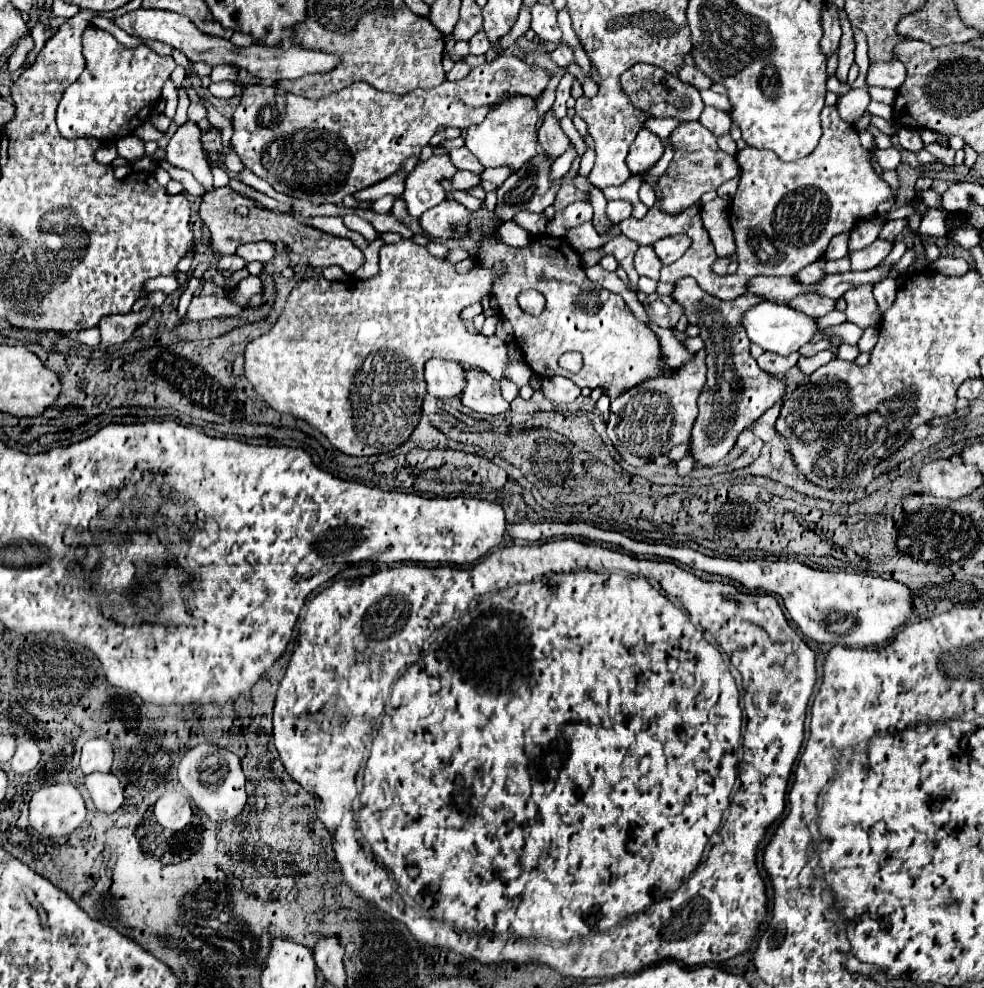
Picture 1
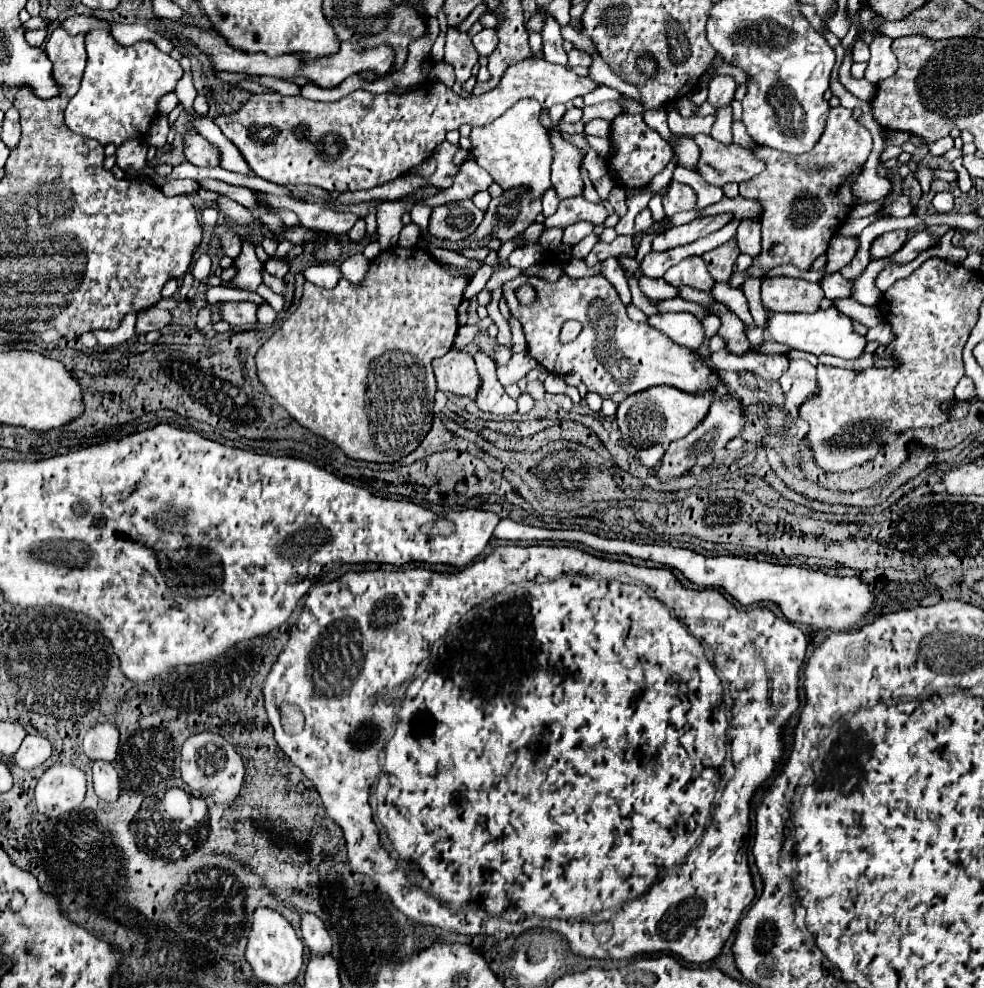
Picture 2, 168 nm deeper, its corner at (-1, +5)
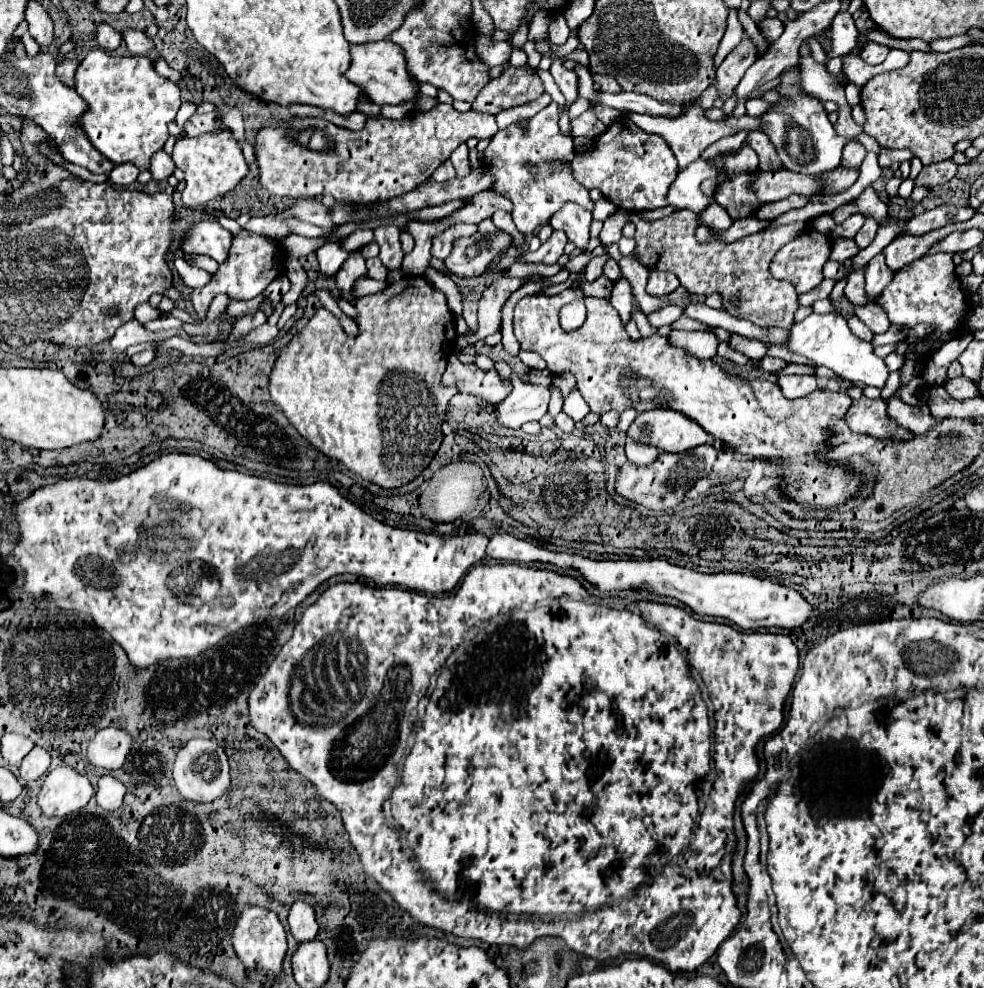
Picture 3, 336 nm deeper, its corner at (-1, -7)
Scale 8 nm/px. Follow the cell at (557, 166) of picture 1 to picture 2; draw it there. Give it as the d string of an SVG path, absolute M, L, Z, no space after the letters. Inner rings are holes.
M551 186L551 188L547 188L547 190L549 190L549 192L545 192L545 196L543 196L543 214L545 214L545 216L551 216L553 210L557 210L559 194L557 194L555 186Z

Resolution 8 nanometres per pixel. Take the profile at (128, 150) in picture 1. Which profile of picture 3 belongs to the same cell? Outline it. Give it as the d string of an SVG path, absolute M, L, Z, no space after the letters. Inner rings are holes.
M119 164L119 166L115 166L111 170L109 180L115 186L129 186L129 184L133 184L137 180L137 176L139 176L137 166L133 166L133 164Z

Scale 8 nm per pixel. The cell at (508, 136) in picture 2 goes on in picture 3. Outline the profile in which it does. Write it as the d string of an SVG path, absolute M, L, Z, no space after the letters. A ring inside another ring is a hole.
M551 102L545 110L529 118L527 130L521 130L517 124L511 124L509 128L497 132L485 150L483 168L495 176L493 190L511 198L515 206L513 222L517 230L523 234L533 234L539 226L547 224L547 220L557 210L561 210L565 202L575 202L587 210L593 210L589 192L579 182L575 182L569 170L569 160L573 160L573 150L575 150L573 140L561 134L557 122L559 122L559 108L557 102ZM557 158L565 158L567 164L563 164L563 168L553 168L553 160ZM527 164L535 164L539 168L537 178L529 174Z

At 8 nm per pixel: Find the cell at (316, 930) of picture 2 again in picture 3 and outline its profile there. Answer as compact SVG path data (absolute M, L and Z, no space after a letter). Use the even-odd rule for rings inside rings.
M295 900L291 904L287 922L289 922L291 934L295 936L297 942L313 940L319 934L319 924L317 924L317 918L315 918L315 910L305 900Z

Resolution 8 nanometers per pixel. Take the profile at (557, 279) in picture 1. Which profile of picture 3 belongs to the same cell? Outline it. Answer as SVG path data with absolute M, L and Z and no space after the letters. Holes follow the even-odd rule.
M567 288L557 296L529 296L517 302L515 314L513 314L513 332L521 344L521 350L533 350L537 352L545 362L551 374L571 372L577 378L577 386L585 402L591 406L591 412L603 414L609 410L623 412L627 408L633 408L637 412L653 410L653 408L671 408L687 418L695 420L707 434L715 438L715 442L721 442L721 446L731 448L739 454L747 454L751 458L761 460L777 460L783 464L783 480L779 480L779 492L781 496L805 504L807 508L819 510L819 508L835 508L843 502L857 496L857 492L863 486L863 478L857 470L839 466L835 462L819 458L823 452L829 450L829 438L831 438L831 424L833 418L845 418L847 408L851 406L851 398L845 392L829 392L829 390L815 390L809 396L789 400L783 396L781 386L771 380L753 380L747 382L745 378L739 378L735 374L729 374L721 366L717 366L713 360L699 360L691 354L687 354L681 348L675 348L669 344L667 336L653 334L649 338L631 340L621 326L621 318L617 310L599 298L587 298L577 288ZM583 300L587 306L587 320L579 330L563 332L559 324L559 310L561 306Z

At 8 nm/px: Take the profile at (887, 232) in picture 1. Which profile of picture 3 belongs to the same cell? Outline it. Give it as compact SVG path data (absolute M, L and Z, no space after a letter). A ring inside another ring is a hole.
M953 160L935 162L935 164L929 164L929 166L923 166L921 174L915 178L915 186L927 186L927 188L943 186L955 174L957 174L957 164Z

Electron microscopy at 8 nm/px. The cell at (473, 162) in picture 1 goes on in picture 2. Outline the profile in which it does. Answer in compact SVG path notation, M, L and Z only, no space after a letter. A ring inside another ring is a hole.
M467 158L463 160L463 164L459 164L455 184L433 198L427 198L427 202L431 206L441 206L447 202L463 200L463 198L473 198L473 194L477 194L479 190L487 190L491 182L493 182L491 174L485 172L477 162L473 162L473 158Z

